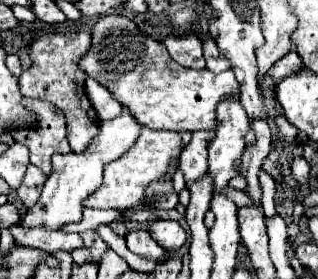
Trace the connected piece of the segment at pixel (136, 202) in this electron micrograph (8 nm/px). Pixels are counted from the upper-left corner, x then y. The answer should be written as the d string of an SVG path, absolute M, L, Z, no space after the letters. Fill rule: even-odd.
M142 127L142 133L130 153L122 155L120 159L112 161L104 169L104 183L98 189L98 193L90 195L86 199L86 207L94 209L118 209L118 211L128 211L128 209L138 209L144 205L146 189L152 181L164 181L168 177L168 169L172 167L172 159L180 157L182 153L182 137L180 133L174 131L154 131Z

